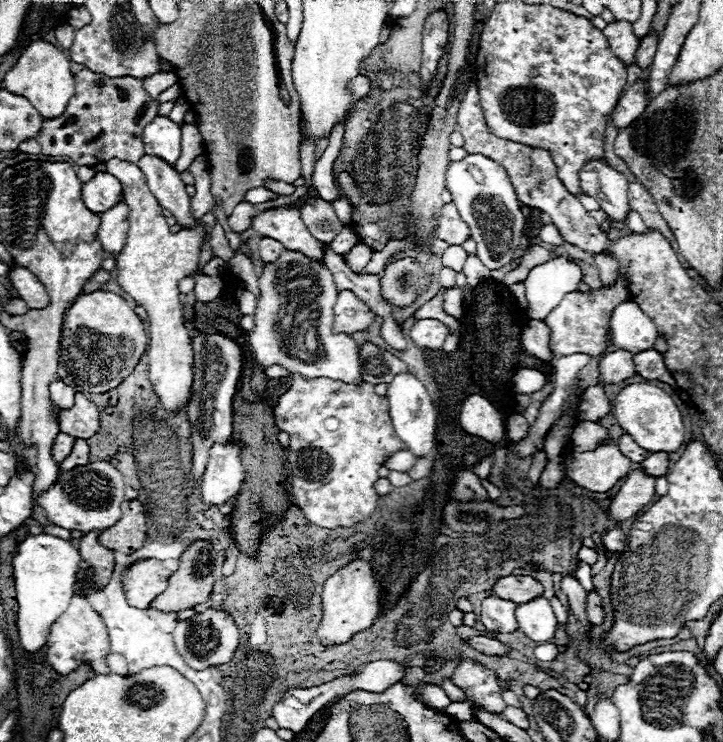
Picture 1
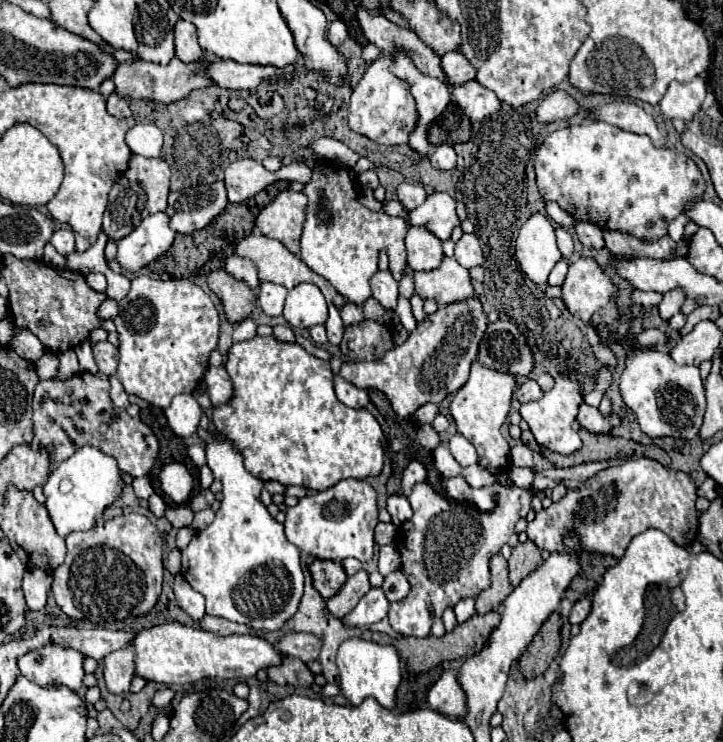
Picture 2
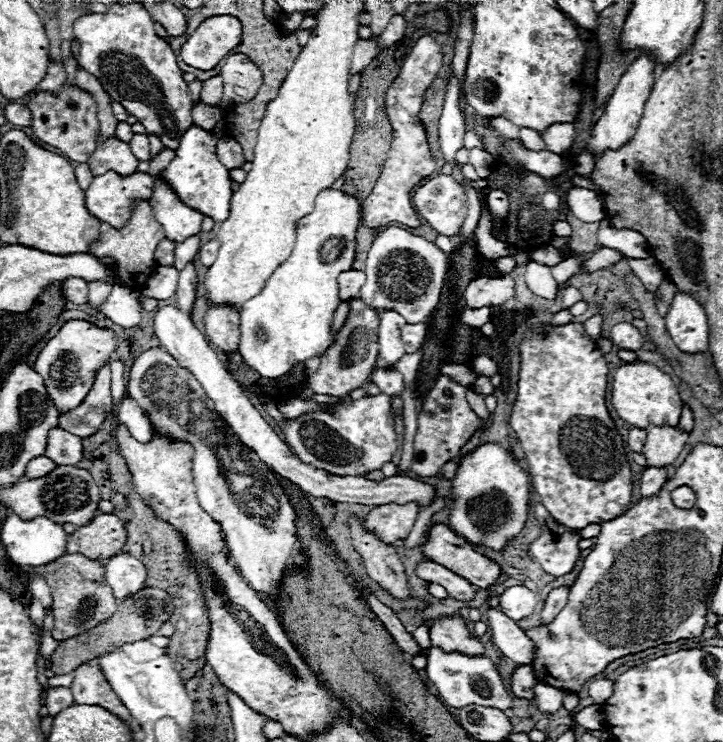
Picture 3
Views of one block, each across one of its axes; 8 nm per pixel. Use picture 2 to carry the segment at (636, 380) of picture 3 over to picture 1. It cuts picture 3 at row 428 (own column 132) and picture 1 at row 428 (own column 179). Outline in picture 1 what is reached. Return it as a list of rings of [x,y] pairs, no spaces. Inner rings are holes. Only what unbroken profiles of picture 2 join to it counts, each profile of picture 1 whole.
[[[650,382],[628,384],[626,388],[622,388],[614,398],[612,414],[616,422],[624,428],[624,432],[630,434],[638,446],[650,452],[676,452],[684,442],[686,430],[684,430],[684,422],[678,406],[662,388]]]

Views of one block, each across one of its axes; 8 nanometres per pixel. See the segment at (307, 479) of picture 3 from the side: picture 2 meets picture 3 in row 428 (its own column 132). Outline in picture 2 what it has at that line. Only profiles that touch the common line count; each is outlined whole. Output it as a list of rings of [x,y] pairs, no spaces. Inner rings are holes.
[[[166,212],[152,214],[140,226],[118,242],[118,264],[128,272],[138,272],[172,246],[176,232],[170,228]]]

